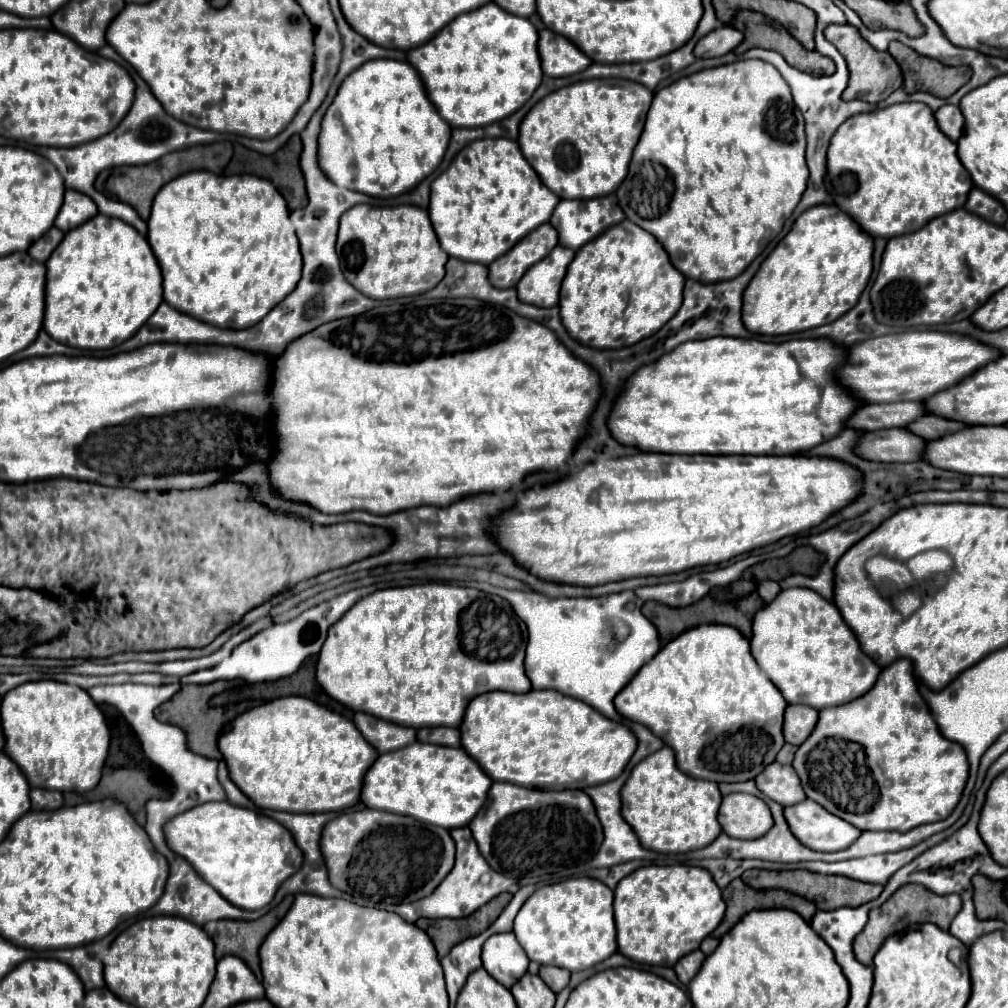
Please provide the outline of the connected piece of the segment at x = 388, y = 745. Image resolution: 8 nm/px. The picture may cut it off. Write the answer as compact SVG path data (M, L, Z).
M356 713L354 723L358 731L364 735L364 739L378 751L394 751L400 747L406 747L408 743L416 741L416 731L412 727L388 723L384 719L378 719L374 715Z

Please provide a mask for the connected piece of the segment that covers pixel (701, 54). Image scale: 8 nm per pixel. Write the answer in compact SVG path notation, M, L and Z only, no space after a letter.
M724 25L720 29L708 33L706 37L702 37L694 47L694 55L698 59L722 57L722 55L730 53L742 39L744 39L744 35L740 35L738 29L734 29L730 25Z

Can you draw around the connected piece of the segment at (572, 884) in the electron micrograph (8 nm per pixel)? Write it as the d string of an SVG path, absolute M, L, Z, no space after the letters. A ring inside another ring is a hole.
M574 877L540 887L516 915L514 935L530 961L568 971L590 969L616 953L612 891L590 877Z

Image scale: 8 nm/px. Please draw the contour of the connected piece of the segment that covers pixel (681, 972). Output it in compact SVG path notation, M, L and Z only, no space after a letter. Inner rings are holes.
M692 951L692 953L688 953L688 955L684 955L684 959L680 959L676 965L674 965L674 971L676 971L676 975L678 975L678 981L682 983L682 985L688 985L690 983L690 979L698 973L698 969L702 967L702 963L704 963L704 953L702 951Z

